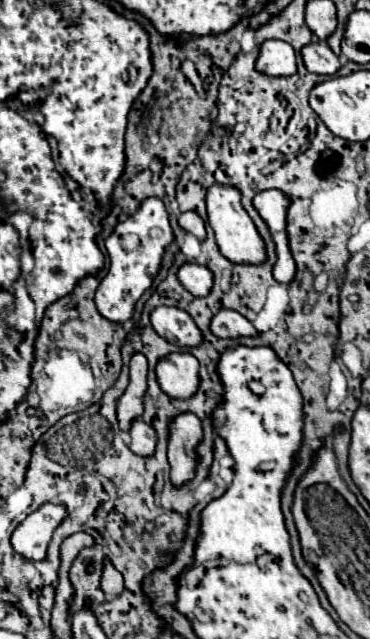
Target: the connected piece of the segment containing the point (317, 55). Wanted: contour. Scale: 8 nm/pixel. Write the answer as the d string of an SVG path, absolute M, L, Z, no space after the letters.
M316 39L308 47L304 47L302 57L304 57L304 65L310 73L334 75L342 67L338 57L330 51L330 47L326 43L316 43Z

